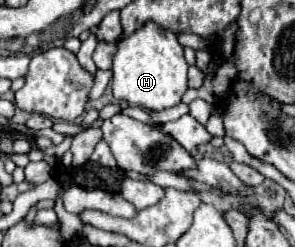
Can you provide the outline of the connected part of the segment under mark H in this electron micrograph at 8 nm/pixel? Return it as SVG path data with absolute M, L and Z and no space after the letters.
M146 22L130 38L118 44L112 72L114 98L144 110L172 108L182 102L182 96L188 90L188 62L184 60L184 48L172 32L154 22Z

